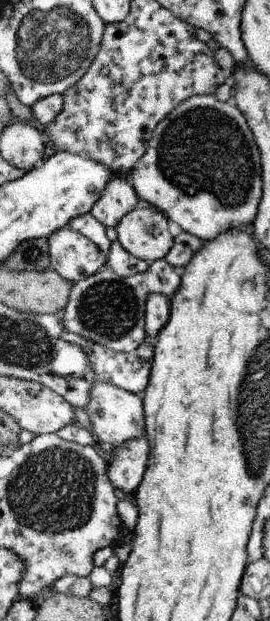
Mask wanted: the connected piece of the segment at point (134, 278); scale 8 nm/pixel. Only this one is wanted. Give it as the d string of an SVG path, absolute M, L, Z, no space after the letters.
M165 259L152 262L149 269L142 274L121 277L112 269L107 267L90 278L74 283L72 293L69 295L69 304L62 312L64 316L64 329L77 334L90 342L101 344L117 353L134 353L146 339L147 332L144 331L144 301L151 294L158 294L172 298L181 285L181 270L171 267Z

